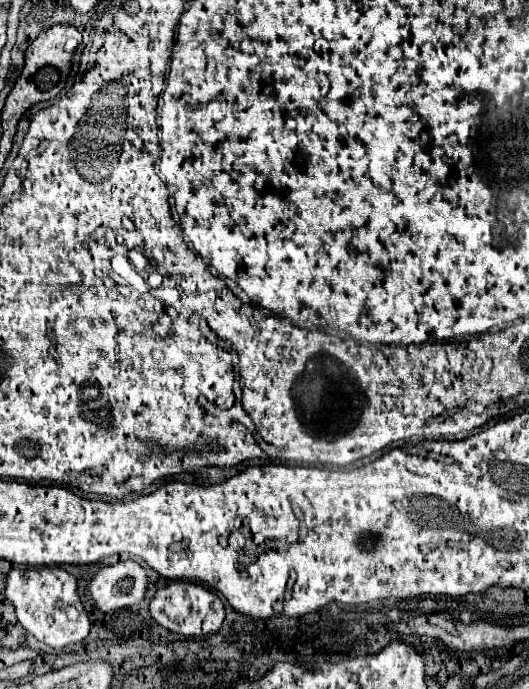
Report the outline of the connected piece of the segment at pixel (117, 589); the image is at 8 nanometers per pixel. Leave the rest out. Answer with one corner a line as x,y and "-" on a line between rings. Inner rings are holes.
121,560
111,566
99,568
89,580
91,604
99,612
129,608
143,600
147,590
147,574
135,560
-
121,582
129,582
127,588

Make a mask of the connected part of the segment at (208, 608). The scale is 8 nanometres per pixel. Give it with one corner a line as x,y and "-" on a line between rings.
171,582
163,588
159,588
149,604
151,616
157,624
161,624
163,628
167,628
169,632
181,634
181,636
199,636
205,638
209,634
215,634
221,630
223,618
225,618
225,608
223,602
219,600
219,596
215,596
211,590
207,590
201,584
193,584
193,582

